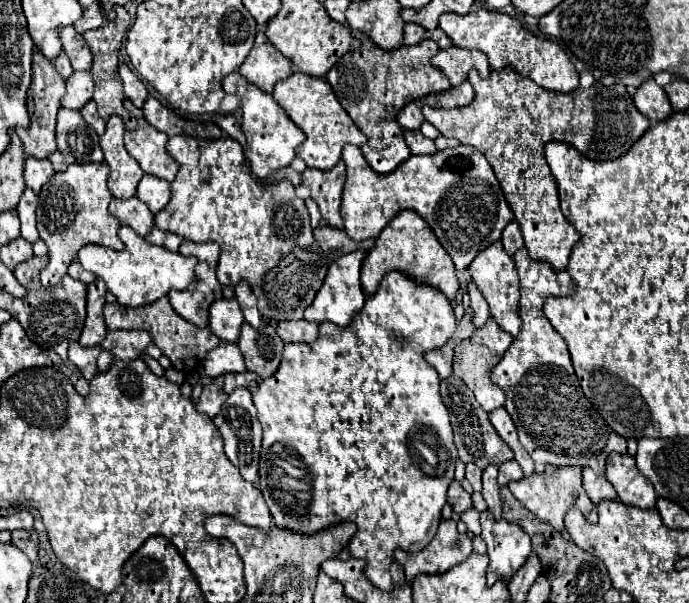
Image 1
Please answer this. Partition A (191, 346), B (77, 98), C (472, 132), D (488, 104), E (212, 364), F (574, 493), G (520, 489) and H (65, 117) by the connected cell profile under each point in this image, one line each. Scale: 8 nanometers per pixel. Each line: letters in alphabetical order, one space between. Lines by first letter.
A
B
C D
E
F G
H

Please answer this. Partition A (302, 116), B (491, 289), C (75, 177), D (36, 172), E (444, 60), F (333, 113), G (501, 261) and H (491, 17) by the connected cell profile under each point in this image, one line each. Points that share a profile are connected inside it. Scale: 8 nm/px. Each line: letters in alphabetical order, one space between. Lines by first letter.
A F
B G
C
D
E
H

